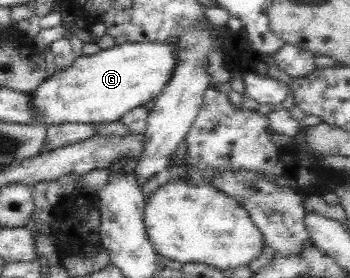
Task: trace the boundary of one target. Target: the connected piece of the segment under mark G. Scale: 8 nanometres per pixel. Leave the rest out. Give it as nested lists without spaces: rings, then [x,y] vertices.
[[[144,41],[142,43],[123,43],[122,45],[115,44],[113,47],[108,49],[100,50],[98,53],[89,56],[78,56],[70,67],[67,67],[62,71],[54,71],[54,73],[47,77],[41,84],[40,87],[35,92],[30,93],[32,95],[32,100],[36,104],[37,109],[41,111],[43,123],[45,127],[49,125],[58,125],[58,123],[108,123],[119,121],[128,111],[132,111],[135,107],[144,106],[151,99],[158,98],[162,95],[164,87],[172,79],[175,67],[179,64],[179,50],[180,43],[162,43],[160,41]]]

